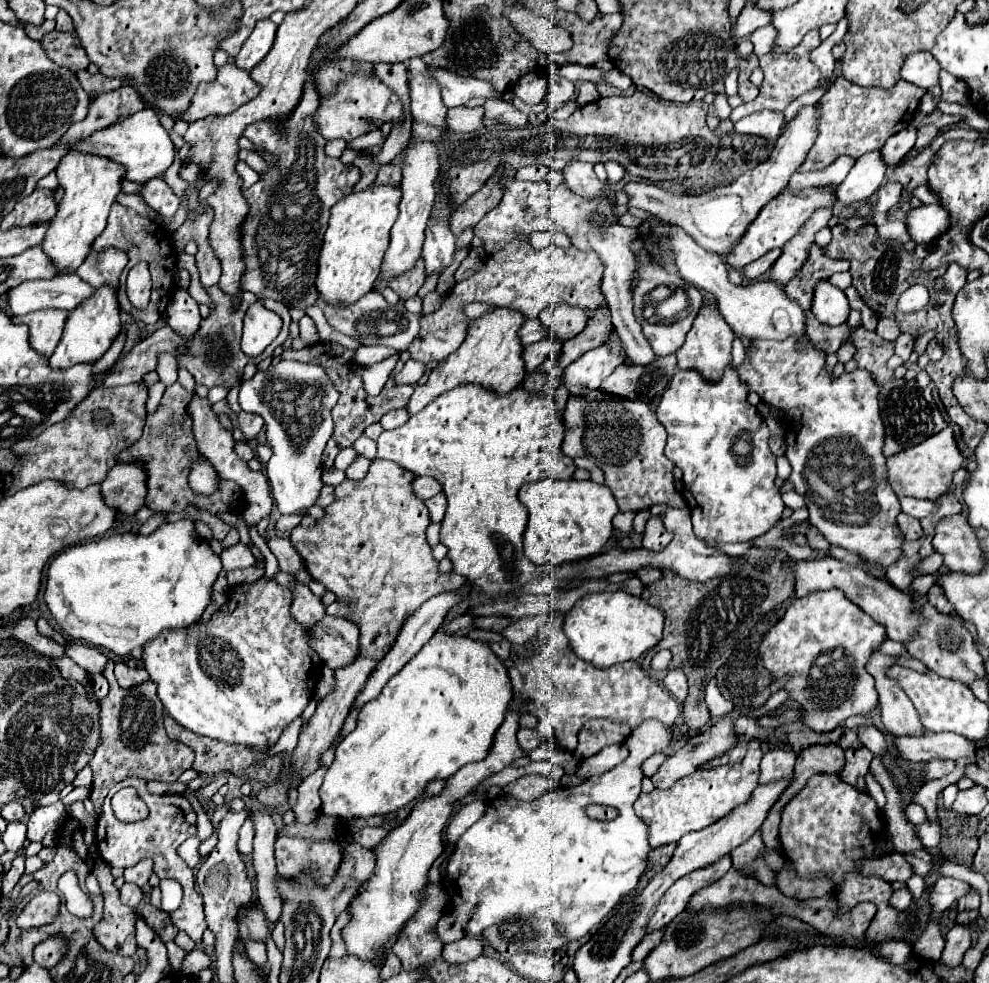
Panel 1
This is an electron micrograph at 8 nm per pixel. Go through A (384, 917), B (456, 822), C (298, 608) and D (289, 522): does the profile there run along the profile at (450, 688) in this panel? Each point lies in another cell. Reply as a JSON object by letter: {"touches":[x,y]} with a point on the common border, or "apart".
{"A":{"touches":[490,747]},"B":"apart","C":"apart","D":"apart"}

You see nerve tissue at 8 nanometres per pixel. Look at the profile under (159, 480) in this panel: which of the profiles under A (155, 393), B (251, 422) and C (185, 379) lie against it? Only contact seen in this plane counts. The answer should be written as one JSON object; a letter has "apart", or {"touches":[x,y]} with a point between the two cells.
{"A":{"touches":[159,402]},"B":"apart","C":{"touches":[185,388]}}

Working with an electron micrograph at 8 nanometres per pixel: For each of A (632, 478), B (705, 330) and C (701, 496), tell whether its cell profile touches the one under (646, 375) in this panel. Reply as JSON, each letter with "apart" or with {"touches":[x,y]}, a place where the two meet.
{"A":{"touches":[622,397]},"B":{"touches":[676,361]},"C":{"touches":[667,386]}}

